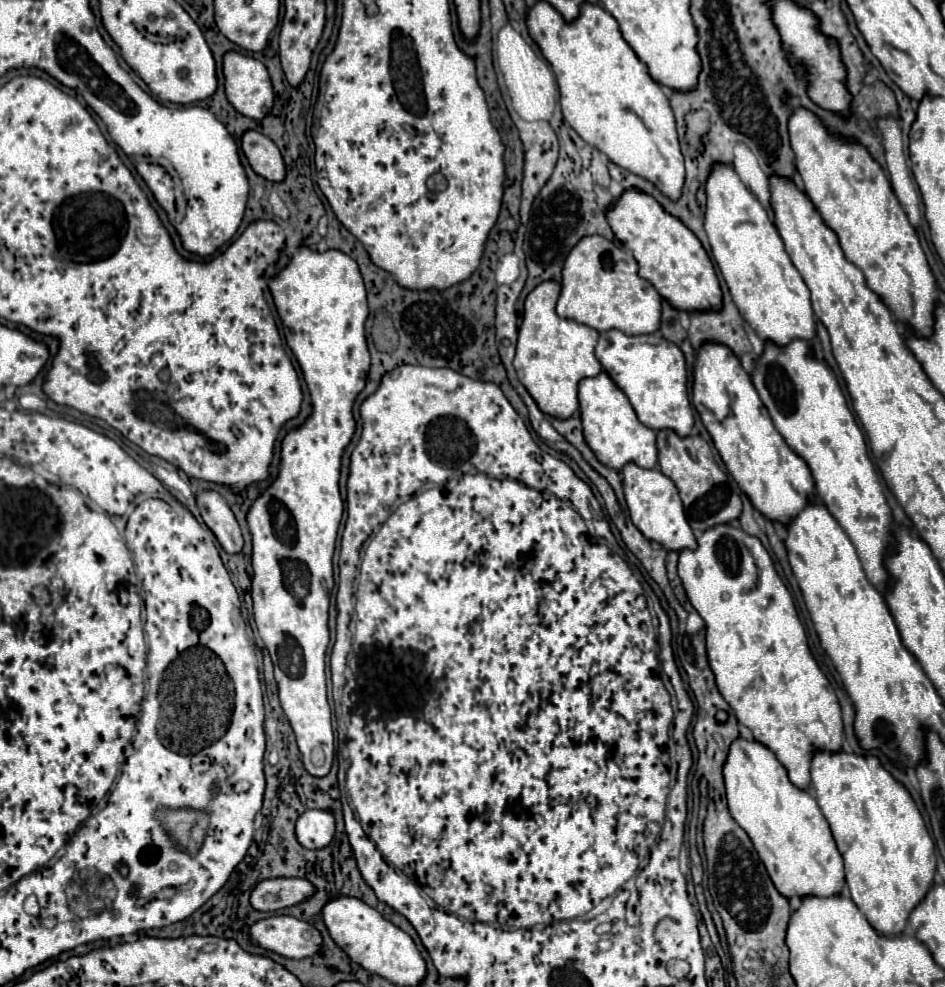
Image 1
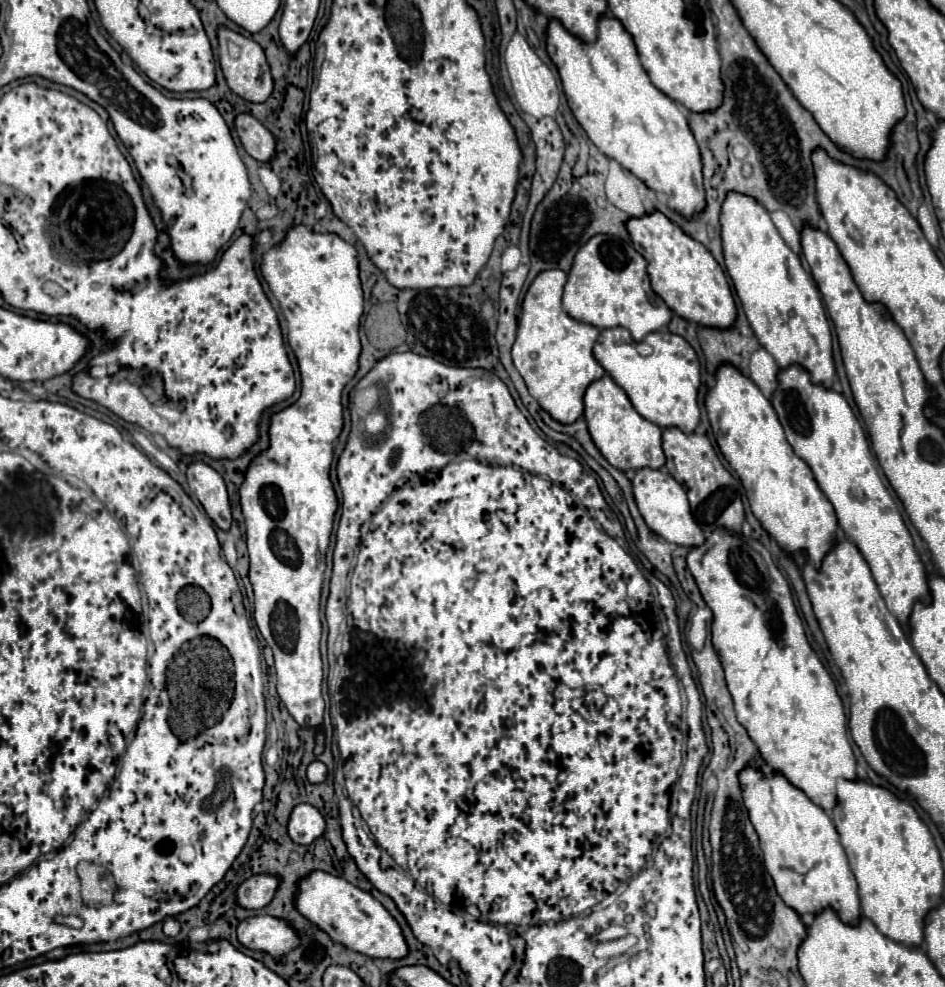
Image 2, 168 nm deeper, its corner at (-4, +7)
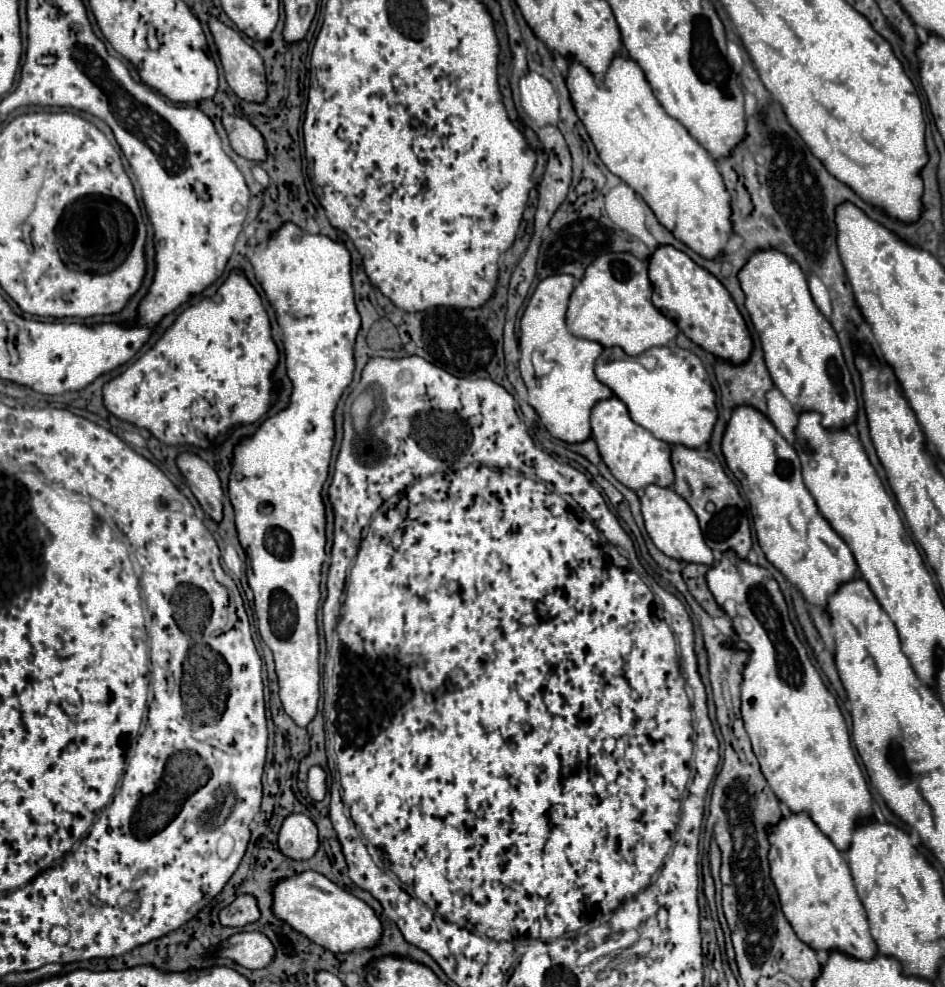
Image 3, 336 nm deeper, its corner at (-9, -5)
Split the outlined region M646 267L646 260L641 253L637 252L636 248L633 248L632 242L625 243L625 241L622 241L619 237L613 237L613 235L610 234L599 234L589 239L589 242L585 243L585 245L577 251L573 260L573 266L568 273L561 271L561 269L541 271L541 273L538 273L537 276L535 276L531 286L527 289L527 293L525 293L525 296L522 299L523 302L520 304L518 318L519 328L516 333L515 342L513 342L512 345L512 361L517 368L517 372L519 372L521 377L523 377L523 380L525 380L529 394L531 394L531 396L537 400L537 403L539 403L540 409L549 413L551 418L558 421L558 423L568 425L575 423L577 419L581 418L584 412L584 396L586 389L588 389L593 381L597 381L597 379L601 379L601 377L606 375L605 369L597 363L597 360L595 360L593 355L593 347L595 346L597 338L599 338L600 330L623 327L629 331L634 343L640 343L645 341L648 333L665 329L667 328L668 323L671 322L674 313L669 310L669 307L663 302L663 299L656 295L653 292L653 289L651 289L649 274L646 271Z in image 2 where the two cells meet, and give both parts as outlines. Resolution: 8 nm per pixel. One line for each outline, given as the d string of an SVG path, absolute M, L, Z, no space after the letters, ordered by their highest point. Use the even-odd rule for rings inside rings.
M599 234L589 239L573 260L573 266L568 272L568 279L564 285L562 307L569 317L576 321L589 323L602 329L623 327L629 331L634 343L645 341L648 333L667 328L674 313L669 310L663 299L651 289L649 274L646 271L647 262L632 242L625 243L621 238L610 234Z
M548 269L535 276L520 304L518 331L512 345L512 361L525 380L529 394L558 423L568 425L583 416L584 396L589 385L606 375L597 363L593 347L600 329L569 317L562 307L568 273Z

